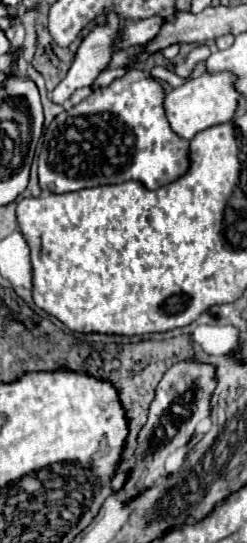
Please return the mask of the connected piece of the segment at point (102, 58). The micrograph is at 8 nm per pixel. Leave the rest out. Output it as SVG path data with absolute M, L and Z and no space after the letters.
M123 22L117 30L111 30L107 24L97 26L93 32L89 32L87 38L83 38L67 76L53 90L53 104L63 104L77 88L93 84L93 80L105 70L109 58L113 56L111 42L115 42L115 34L119 34L123 26Z

